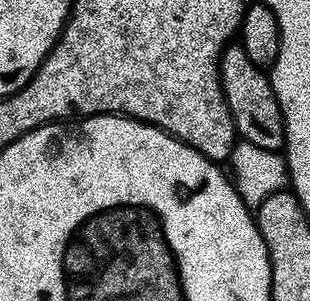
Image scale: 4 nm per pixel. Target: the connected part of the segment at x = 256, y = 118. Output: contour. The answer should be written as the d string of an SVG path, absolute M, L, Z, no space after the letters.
M229 46L224 49L220 58L220 86L224 90L224 101L228 103L228 113L232 116L237 133L247 143L259 148L279 149L284 134L280 103L276 101L269 73L253 62L244 48Z

